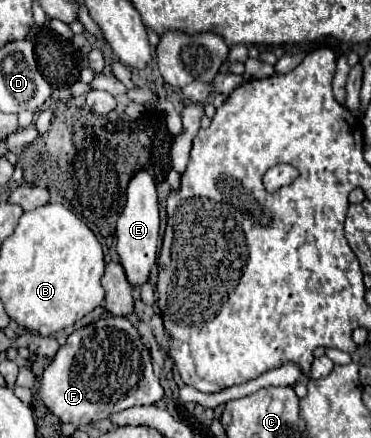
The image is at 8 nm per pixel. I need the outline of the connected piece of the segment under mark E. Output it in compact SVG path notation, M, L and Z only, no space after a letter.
M147 167L133 173L127 187L127 203L117 219L117 255L125 269L125 275L131 285L145 283L149 271L157 261L157 243L159 243L159 201L153 175Z

